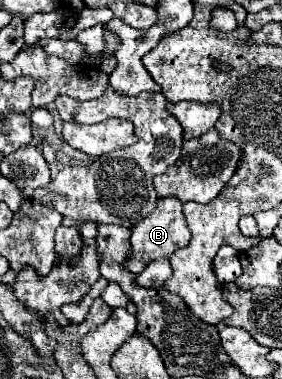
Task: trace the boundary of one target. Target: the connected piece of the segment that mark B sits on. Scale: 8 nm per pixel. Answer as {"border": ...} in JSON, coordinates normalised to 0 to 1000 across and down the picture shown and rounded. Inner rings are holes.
{"border":[[[578,520],[557,530],[557,546],[465,604],[465,668],[450,673],[436,704],[457,710],[465,720],[493,726],[535,694],[543,683],[564,678],[599,678],[613,662],[663,652],[677,631],[677,609],[663,599],[656,567],[649,567],[649,536],[628,520]]]}

